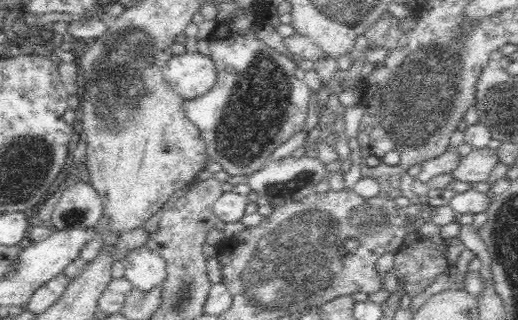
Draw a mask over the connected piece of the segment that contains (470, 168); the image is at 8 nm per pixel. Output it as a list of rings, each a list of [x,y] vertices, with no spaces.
[[[488,147],[473,150],[459,161],[452,173],[453,180],[469,184],[488,182],[489,175],[499,163],[495,150]]]

